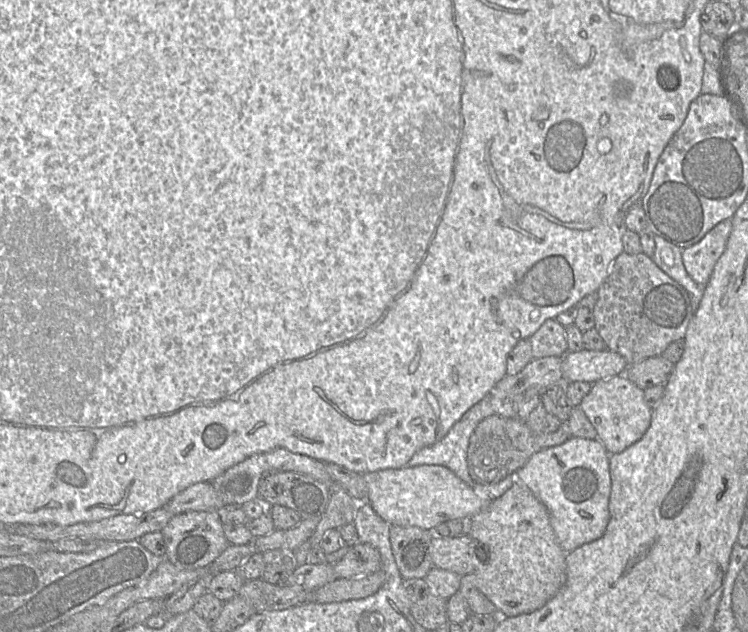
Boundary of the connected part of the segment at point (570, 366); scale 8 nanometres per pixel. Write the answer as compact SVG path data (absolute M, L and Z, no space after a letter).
M609 349L567 352L562 357L563 382L597 381L622 375L628 367L623 356Z

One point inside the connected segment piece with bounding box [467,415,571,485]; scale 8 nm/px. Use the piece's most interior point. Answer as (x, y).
(499, 446)

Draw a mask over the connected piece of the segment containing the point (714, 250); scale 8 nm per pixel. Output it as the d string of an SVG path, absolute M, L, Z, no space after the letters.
M732 220L718 223L696 244L682 250L682 260L688 275L699 285L705 286L716 262L723 254L732 230Z

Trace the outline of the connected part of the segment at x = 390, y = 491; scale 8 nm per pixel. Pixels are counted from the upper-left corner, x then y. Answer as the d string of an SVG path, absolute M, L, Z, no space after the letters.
M441 465L384 469L363 476L367 484L365 501L389 525L416 526L433 531L437 525L448 520L469 520L487 504L469 485Z

